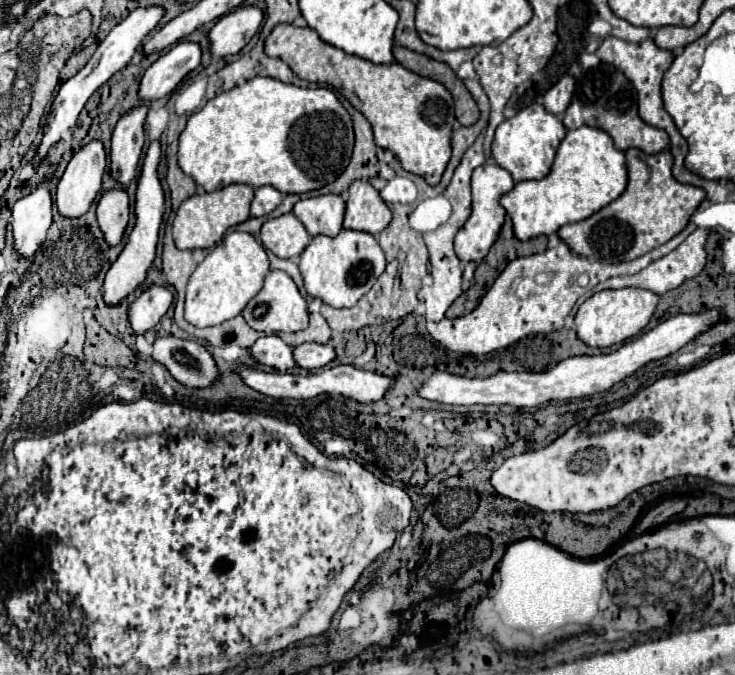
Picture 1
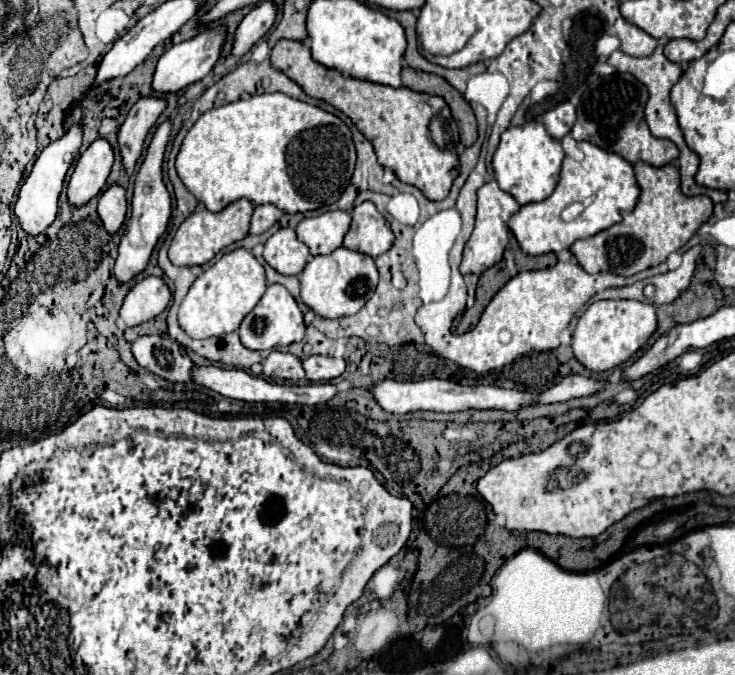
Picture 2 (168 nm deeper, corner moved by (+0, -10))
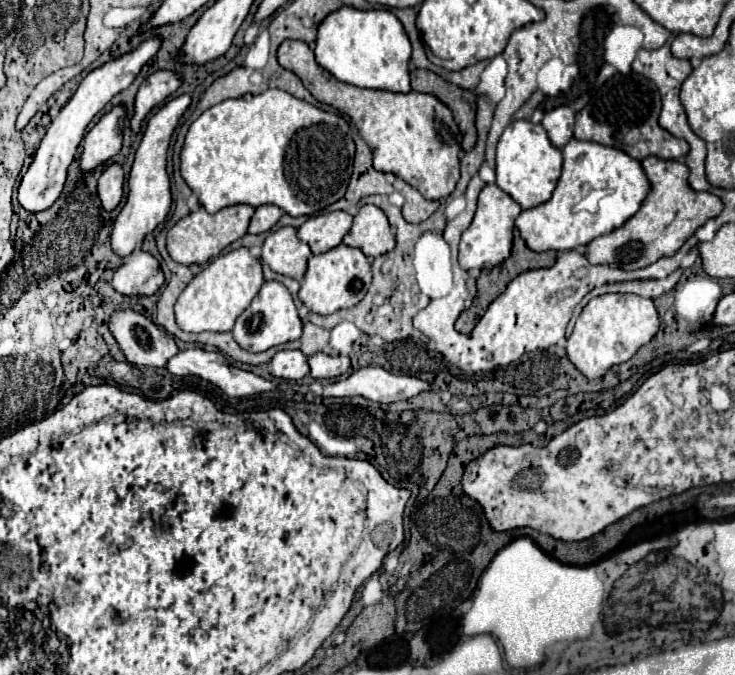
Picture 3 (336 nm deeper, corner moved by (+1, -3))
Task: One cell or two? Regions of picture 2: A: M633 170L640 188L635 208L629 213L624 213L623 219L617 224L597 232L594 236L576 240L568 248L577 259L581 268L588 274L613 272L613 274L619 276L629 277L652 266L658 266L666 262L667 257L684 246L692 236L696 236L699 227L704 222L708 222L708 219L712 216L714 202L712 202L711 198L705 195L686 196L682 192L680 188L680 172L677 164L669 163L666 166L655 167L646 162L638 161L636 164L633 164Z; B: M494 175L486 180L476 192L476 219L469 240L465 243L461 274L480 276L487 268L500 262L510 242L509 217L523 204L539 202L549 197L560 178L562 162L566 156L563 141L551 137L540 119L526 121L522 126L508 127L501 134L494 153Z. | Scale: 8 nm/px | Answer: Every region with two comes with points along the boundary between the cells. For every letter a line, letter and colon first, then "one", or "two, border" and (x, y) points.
A: one
B: two, border (491, 177), (505, 191), (520, 205)

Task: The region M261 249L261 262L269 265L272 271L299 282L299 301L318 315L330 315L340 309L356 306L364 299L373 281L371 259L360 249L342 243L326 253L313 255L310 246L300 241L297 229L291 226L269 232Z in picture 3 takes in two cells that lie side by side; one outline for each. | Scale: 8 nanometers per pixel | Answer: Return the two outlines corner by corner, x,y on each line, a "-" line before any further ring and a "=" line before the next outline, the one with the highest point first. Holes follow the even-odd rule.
291,226
269,232
261,249
261,262
269,265
272,271
297,282
303,280
308,259
313,255
310,246
300,241
297,229
=
344,243
326,253
311,255
306,274
299,282
299,301
318,315
330,315
340,309
352,308
364,299
373,281
370,266
371,259
360,249
347,247

